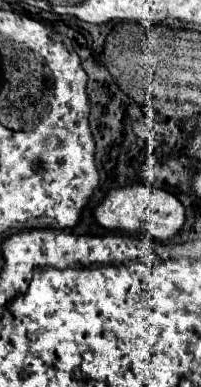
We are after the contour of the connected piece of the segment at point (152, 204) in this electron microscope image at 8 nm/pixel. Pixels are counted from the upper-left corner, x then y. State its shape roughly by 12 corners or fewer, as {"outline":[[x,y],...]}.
{"outline":[[155,186],[111,190],[95,208],[113,232],[171,240],[185,208]]}

